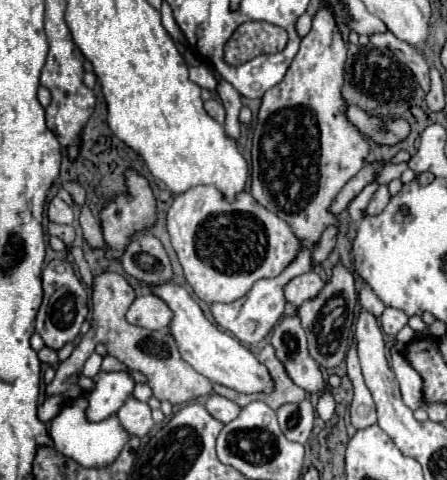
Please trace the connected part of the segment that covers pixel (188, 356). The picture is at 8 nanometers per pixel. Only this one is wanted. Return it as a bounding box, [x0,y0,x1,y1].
[153,282,275,394]

